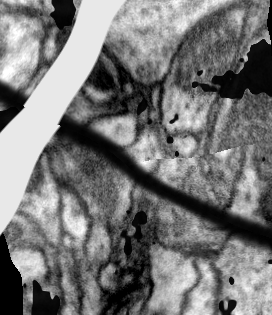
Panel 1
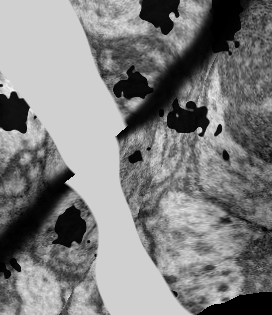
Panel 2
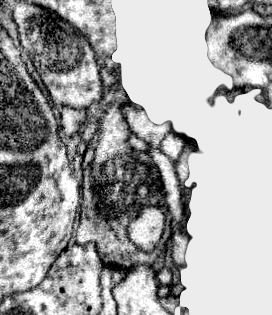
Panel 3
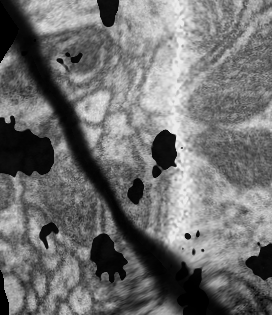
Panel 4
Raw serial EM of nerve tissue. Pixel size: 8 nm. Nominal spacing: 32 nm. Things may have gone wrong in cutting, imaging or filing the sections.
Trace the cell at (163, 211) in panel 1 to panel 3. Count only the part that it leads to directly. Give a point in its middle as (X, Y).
(143, 231)

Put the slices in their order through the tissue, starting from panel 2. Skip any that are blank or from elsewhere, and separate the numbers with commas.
2, 1, 4, 3

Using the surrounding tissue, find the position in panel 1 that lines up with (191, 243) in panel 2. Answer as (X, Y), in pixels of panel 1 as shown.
(253, 279)

